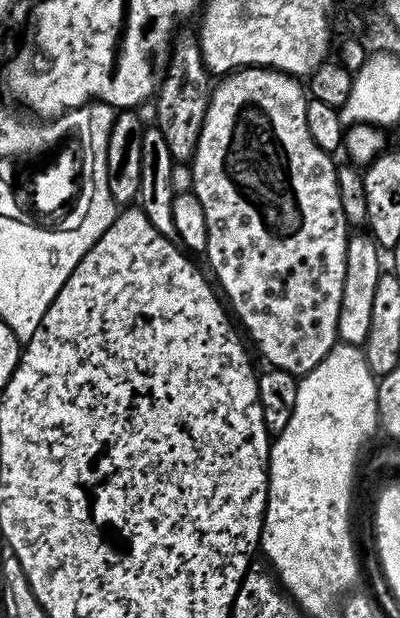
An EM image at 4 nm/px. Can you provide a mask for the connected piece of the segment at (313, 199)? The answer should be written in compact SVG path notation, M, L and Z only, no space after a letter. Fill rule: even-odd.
M249 66L215 83L190 161L190 190L198 196L206 216L208 235L203 253L208 254L207 269L210 274L212 269L211 277L220 284L238 322L240 317L243 333L256 341L269 367L303 376L338 345L338 312L342 308L342 284L346 284L350 227L342 212L342 200L338 200L337 163L332 163L333 155L314 140L306 124L310 98L305 87L296 82L291 74Z

